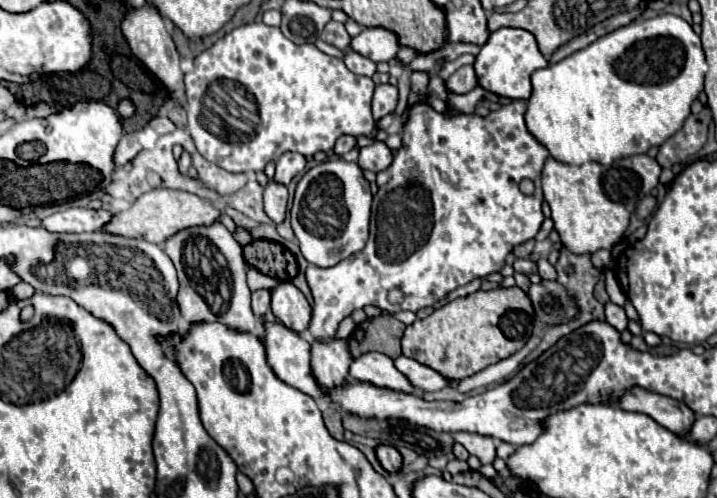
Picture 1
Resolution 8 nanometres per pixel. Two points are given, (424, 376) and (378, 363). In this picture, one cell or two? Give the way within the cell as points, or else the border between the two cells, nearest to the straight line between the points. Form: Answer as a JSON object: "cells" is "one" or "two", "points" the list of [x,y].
{"cells":"two","points":[[395,361],[397,370],[405,374],[409,378],[409,382],[412,382],[413,386],[416,386],[421,394]]}

